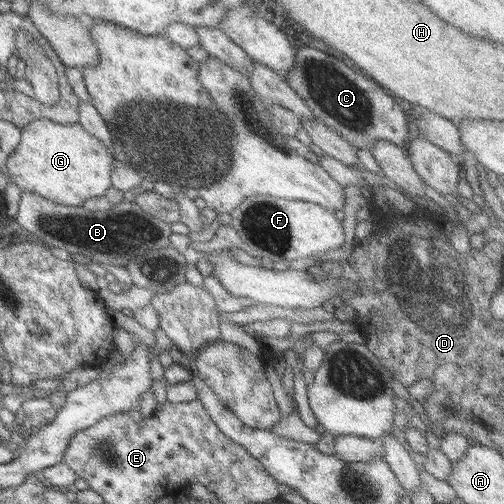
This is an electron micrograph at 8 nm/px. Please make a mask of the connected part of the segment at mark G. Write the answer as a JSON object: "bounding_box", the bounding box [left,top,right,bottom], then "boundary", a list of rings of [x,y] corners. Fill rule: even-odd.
{"bounding_box":[5,119,113,207],"boundary":[[[35,119],[20,128],[20,141],[5,159],[5,170],[9,180],[20,192],[32,192],[53,204],[75,207],[85,200],[104,196],[110,187],[113,154],[96,138],[87,134],[77,123],[55,124],[47,119]]]}

